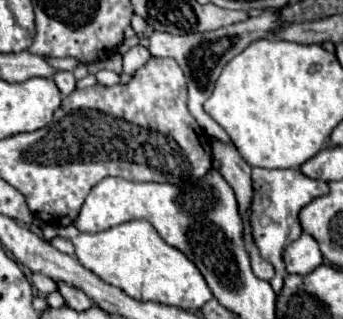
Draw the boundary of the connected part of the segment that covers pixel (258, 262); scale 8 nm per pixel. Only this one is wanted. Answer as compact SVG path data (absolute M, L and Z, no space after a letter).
M253 241L247 243L247 251L249 251L249 255L251 255L251 267L253 267L253 273L255 273L259 279L263 279L263 281L271 281L273 275L275 275L273 265L269 265L269 261L265 261L265 259L259 255L257 245L255 245Z

